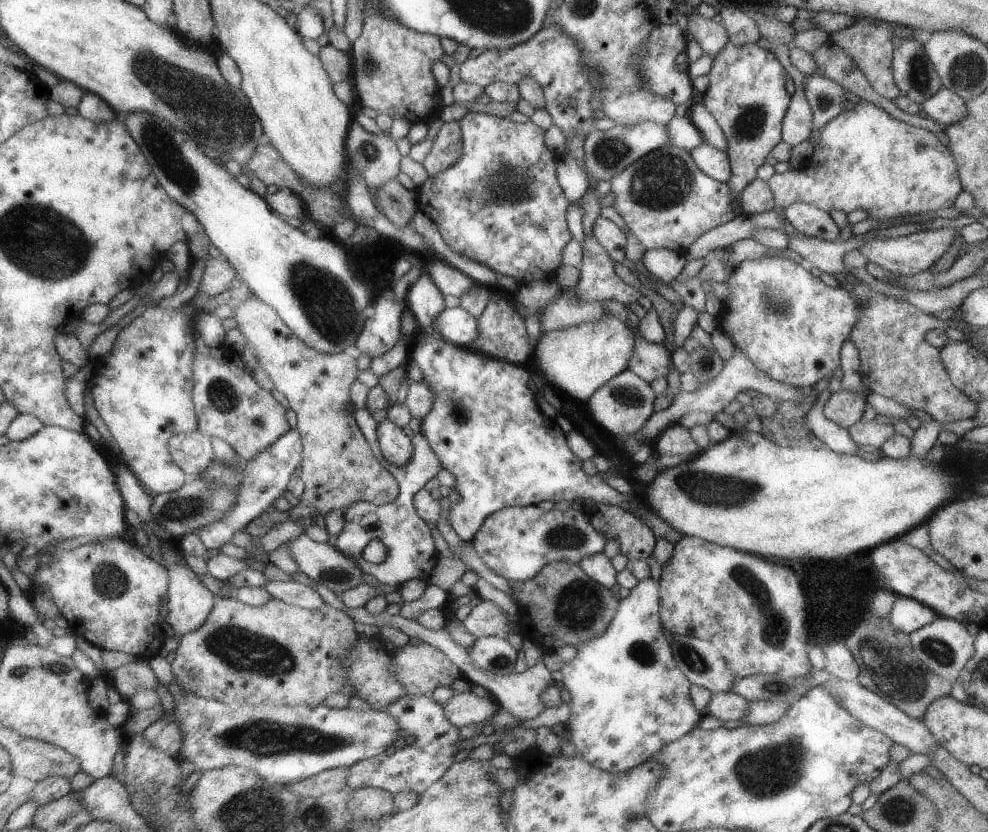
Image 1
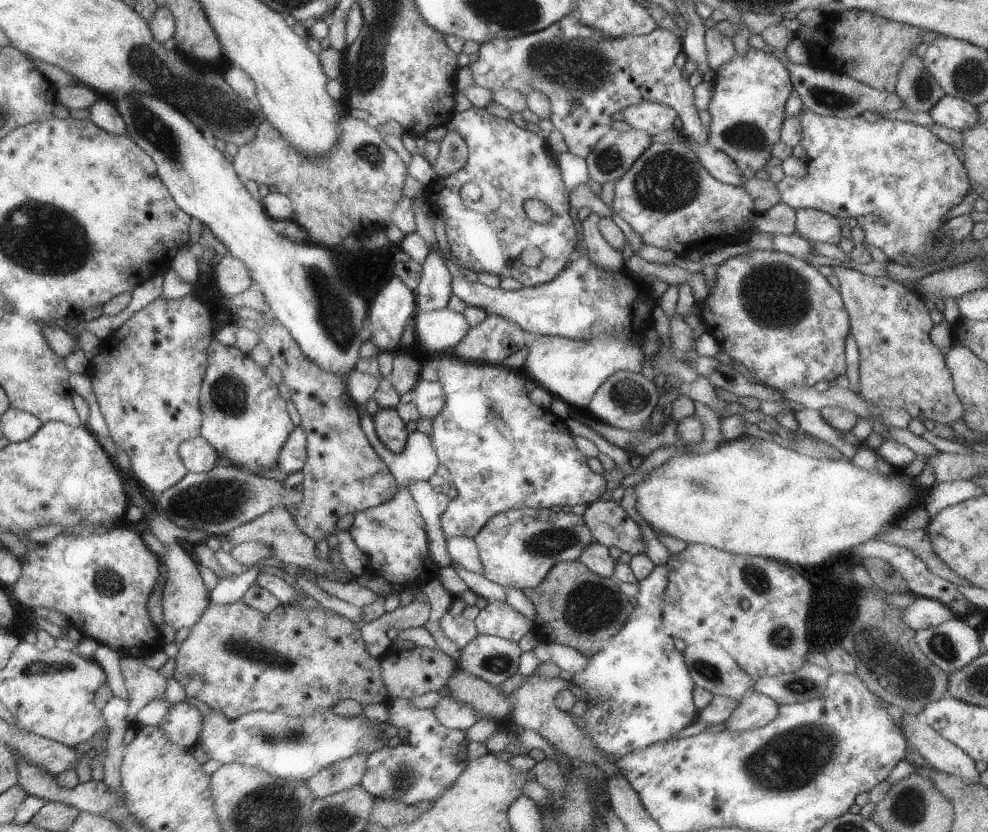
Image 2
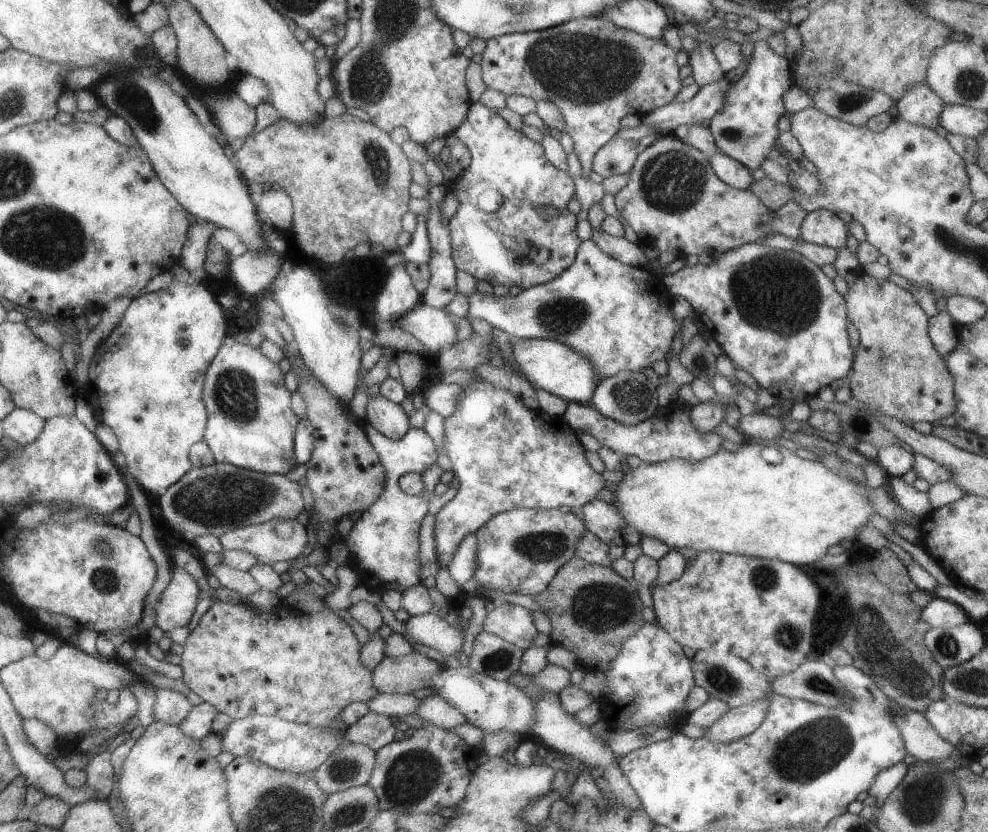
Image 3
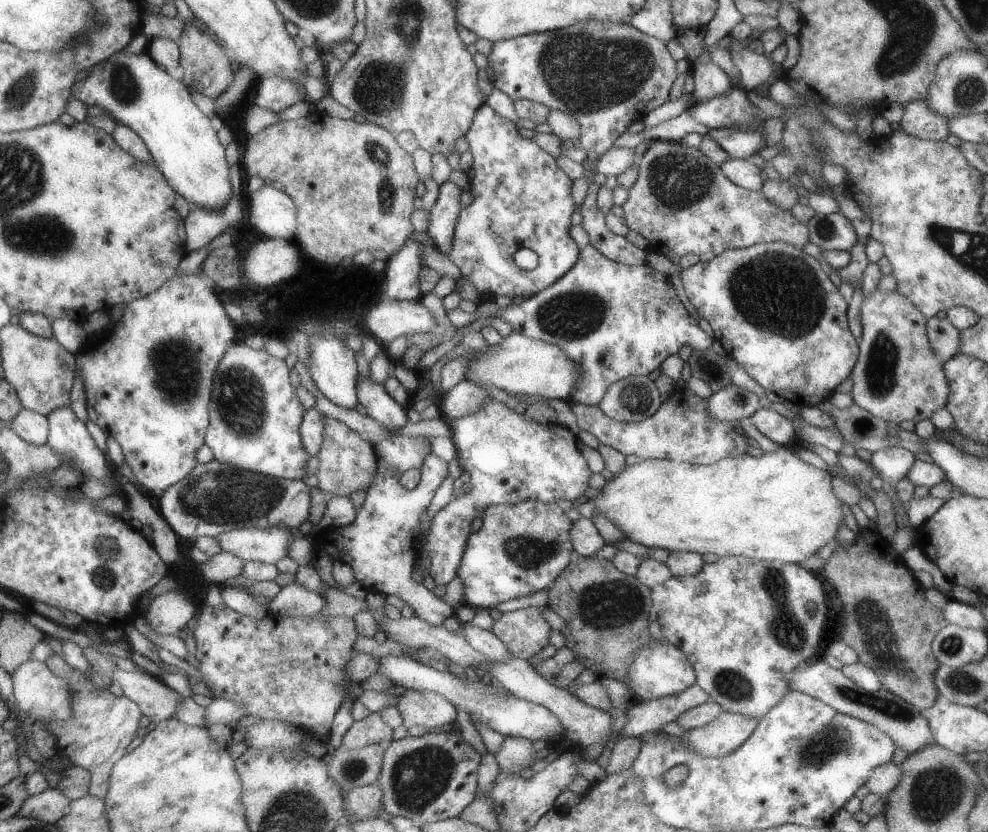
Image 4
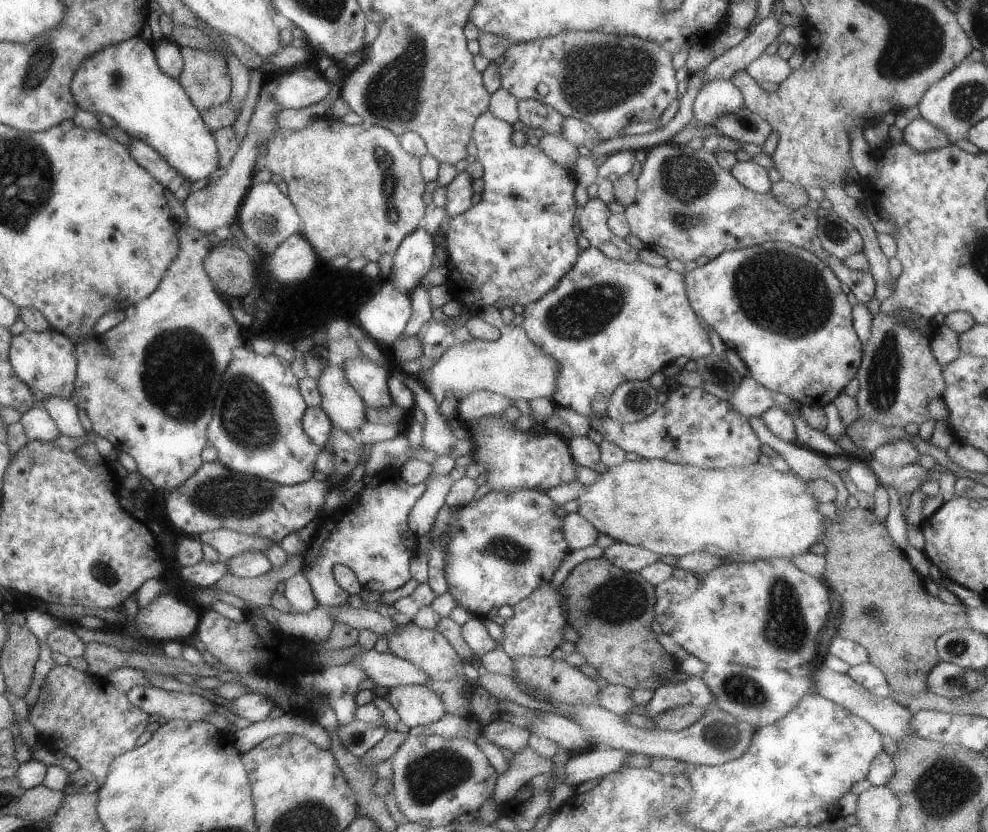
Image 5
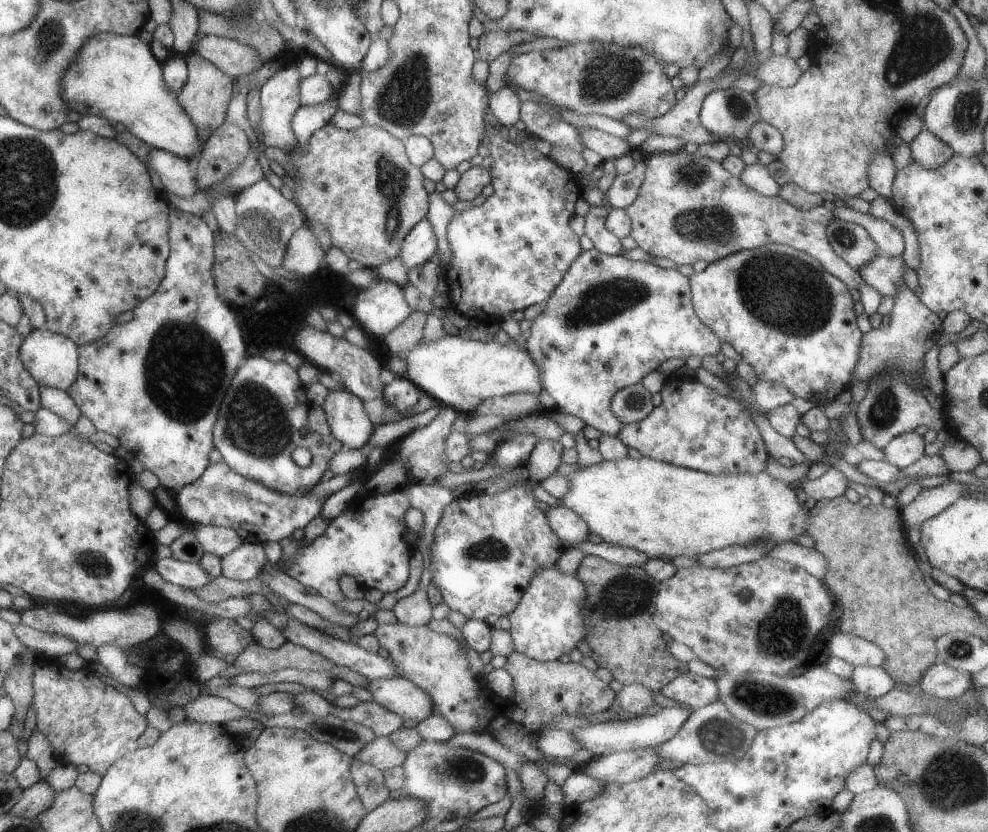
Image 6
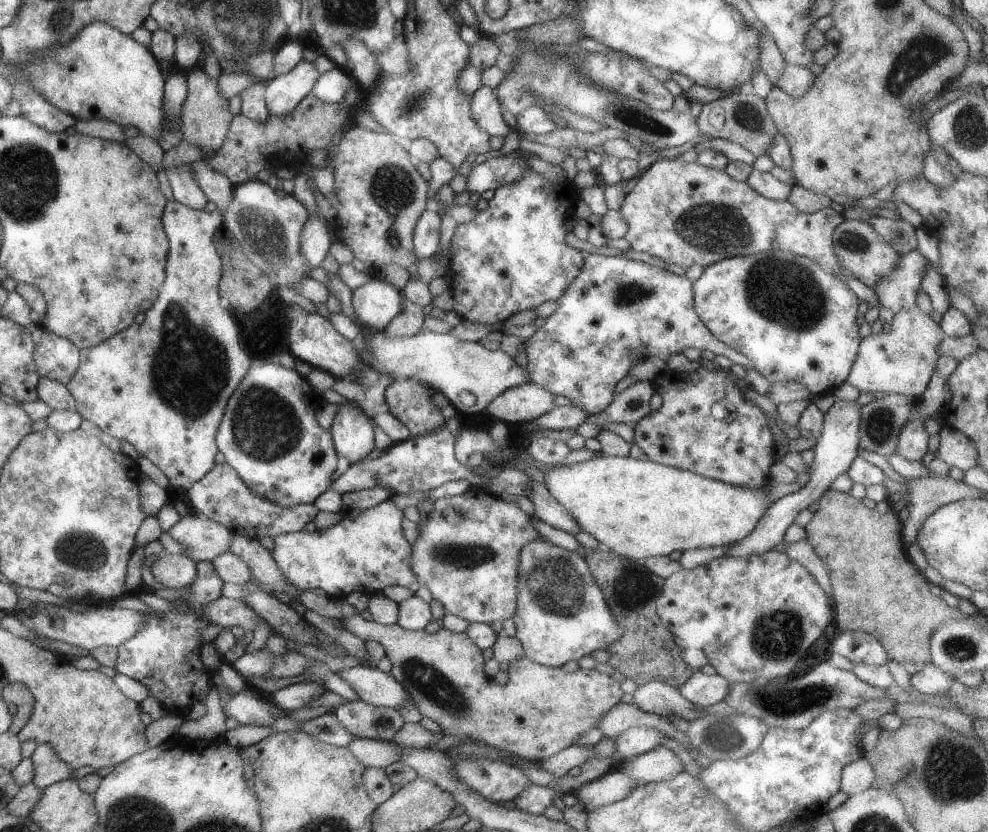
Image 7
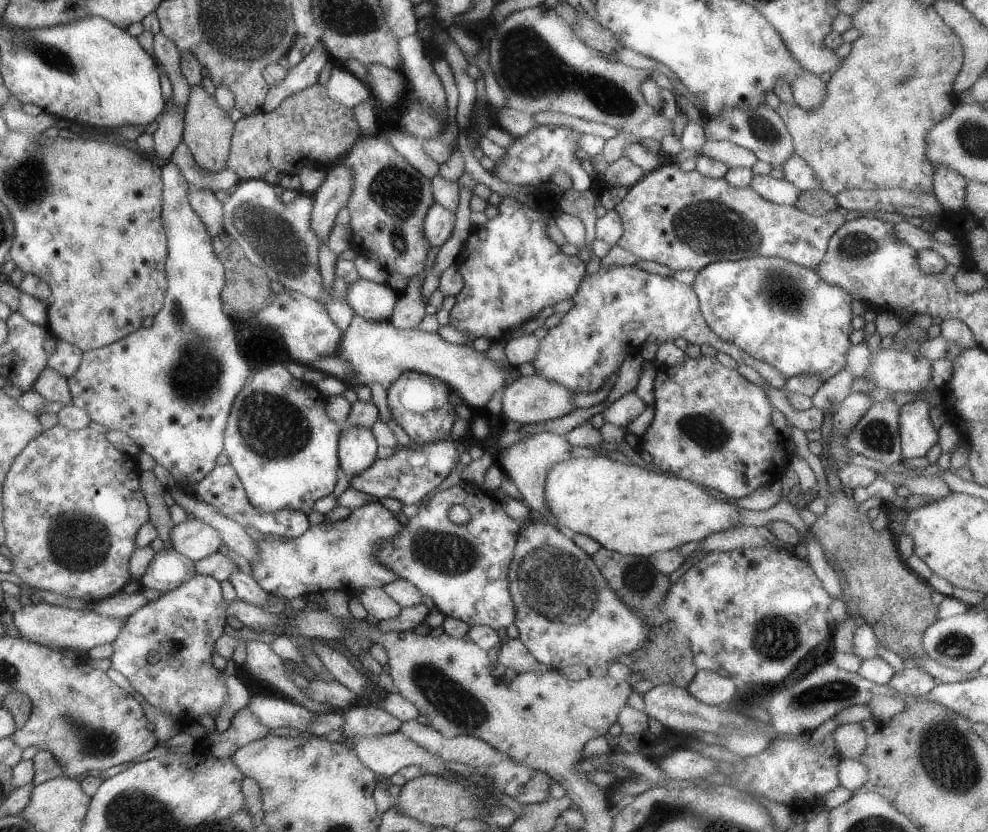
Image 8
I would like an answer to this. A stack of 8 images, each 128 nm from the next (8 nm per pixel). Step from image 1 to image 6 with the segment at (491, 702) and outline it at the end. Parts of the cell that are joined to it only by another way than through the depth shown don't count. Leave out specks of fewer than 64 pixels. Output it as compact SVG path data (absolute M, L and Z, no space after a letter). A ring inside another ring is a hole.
M400 675L371 680L366 690L372 694L374 702L398 714L404 720L420 722L433 713L430 696Z

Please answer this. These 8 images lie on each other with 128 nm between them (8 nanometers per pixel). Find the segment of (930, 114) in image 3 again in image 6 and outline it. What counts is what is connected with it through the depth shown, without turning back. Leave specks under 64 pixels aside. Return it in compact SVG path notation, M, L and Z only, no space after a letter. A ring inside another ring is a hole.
M925 126L909 145L913 160L925 169L937 169L955 154L949 144L932 134Z

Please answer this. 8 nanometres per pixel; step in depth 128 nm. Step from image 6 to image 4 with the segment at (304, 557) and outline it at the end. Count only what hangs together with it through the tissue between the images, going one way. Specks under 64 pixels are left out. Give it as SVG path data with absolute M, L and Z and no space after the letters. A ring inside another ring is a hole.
M394 435L386 440L377 442L374 445L377 454L377 471L375 477L366 490L364 503L358 507L354 522L346 526L328 526L325 530L317 532L312 542L312 550L315 557L318 554L326 552L332 560L345 562L349 564L355 576L359 577L362 586L374 587L380 593L385 595L394 595L402 598L404 602L414 611L414 617L425 620L428 624L440 626L444 620L450 616L455 616L455 609L451 607L444 599L437 597L431 590L426 589L423 583L416 583L412 579L412 572L415 570L415 564L420 558L423 548L421 540L421 516L426 512L430 502L432 502L435 490L446 480L448 476L448 461L436 456L431 452L430 442L424 437L402 437ZM412 467L421 467L421 481L416 488L408 490L401 485L400 477L404 472Z

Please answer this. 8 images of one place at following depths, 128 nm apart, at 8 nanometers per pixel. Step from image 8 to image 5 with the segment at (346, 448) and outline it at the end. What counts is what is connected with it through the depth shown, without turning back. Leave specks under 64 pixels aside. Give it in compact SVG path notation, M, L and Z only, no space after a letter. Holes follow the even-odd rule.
M328 361L318 379L322 400L320 407L334 427L355 435L367 421L366 404L355 388L346 380L341 364Z

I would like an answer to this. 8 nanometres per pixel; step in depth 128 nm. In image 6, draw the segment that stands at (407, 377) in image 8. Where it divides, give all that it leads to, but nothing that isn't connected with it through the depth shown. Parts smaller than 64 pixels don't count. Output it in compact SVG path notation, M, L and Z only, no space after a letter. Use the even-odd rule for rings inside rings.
M396 377L387 380L382 394L386 404L393 406L399 413L408 415L420 400L422 392L409 378Z

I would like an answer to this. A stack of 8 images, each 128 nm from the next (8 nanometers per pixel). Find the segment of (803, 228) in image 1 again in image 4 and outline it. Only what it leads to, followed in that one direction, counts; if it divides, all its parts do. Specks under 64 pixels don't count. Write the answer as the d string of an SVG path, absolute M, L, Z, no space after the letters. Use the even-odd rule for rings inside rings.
M816 213L809 221L809 240L824 251L849 251L859 242L850 219L843 213Z

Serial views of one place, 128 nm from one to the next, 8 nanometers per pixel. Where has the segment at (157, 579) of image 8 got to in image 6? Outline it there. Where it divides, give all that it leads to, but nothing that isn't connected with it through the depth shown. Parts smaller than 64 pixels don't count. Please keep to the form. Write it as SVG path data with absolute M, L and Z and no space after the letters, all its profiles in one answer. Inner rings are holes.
M156 558L152 565L164 580L182 588L194 590L211 582L211 576L198 564L185 563L176 558Z

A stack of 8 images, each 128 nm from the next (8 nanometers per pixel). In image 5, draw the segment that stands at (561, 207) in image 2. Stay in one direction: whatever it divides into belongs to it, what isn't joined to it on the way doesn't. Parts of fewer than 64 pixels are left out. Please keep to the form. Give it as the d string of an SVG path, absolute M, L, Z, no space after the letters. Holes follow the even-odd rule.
M489 110L485 113L482 113L474 123L474 130L472 133L472 138L478 148L478 155L476 159L482 163L484 174L482 180L484 182L483 192L481 194L482 199L479 204L476 204L470 207L466 212L462 214L453 216L449 221L445 223L444 236L447 242L446 248L449 254L448 266L450 269L456 268L458 270L458 286L464 286L464 288L473 288L474 289L474 299L475 299L475 290L480 292L482 298L479 302L469 303L468 296L469 293L466 293L464 297L464 291L460 290L457 298L460 301L462 306L468 304L469 307L474 308L476 311L484 308L484 306L494 306L502 310L504 307L514 306L514 304L522 304L522 306L528 306L529 304L535 303L537 300L540 300L547 292L550 292L553 288L557 287L557 284L560 282L560 279L564 276L564 273L568 272L573 264L576 264L578 257L580 256L581 250L578 248L578 243L576 242L577 235L574 233L573 225L577 219L578 209L580 208L576 199L574 199L574 190L578 185L577 178L575 175L568 169L562 168L559 164L556 164L539 146L535 147L526 143L522 147L515 146L512 143L512 125L509 122L500 120L495 114L492 114Z

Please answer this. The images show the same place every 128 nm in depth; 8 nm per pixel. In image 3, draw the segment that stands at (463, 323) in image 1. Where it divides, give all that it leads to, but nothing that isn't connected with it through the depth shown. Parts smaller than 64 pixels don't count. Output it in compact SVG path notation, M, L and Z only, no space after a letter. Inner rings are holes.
M424 302L398 317L392 328L395 326L418 338L425 345L427 355L440 353L442 348L449 347L457 338L457 328L446 312Z

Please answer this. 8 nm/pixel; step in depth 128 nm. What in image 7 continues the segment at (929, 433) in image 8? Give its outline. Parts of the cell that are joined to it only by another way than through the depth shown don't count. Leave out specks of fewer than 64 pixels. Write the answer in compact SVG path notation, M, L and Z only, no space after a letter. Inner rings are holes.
M936 370L922 396L914 400L914 414L899 434L896 454L902 458L921 460L928 452L930 435L924 427L924 422L932 414L939 412L944 402L951 400L951 388L947 380Z

